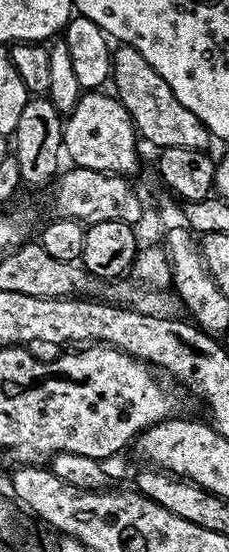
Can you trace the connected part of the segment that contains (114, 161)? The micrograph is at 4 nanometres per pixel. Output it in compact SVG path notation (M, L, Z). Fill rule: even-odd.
M85 92L81 99L75 104L75 108L68 114L63 122L63 150L68 161L73 166L91 168L95 172L104 174L120 174L122 176L133 176L137 170L137 142L139 135L133 126L131 116L127 108L112 93L106 92Z

